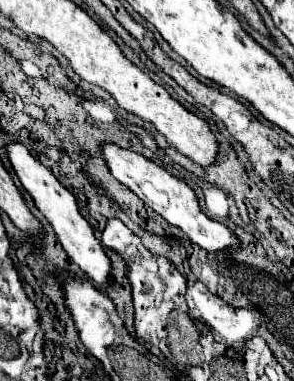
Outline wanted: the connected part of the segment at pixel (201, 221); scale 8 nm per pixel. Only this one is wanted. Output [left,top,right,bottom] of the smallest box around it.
[99,143,237,251]

